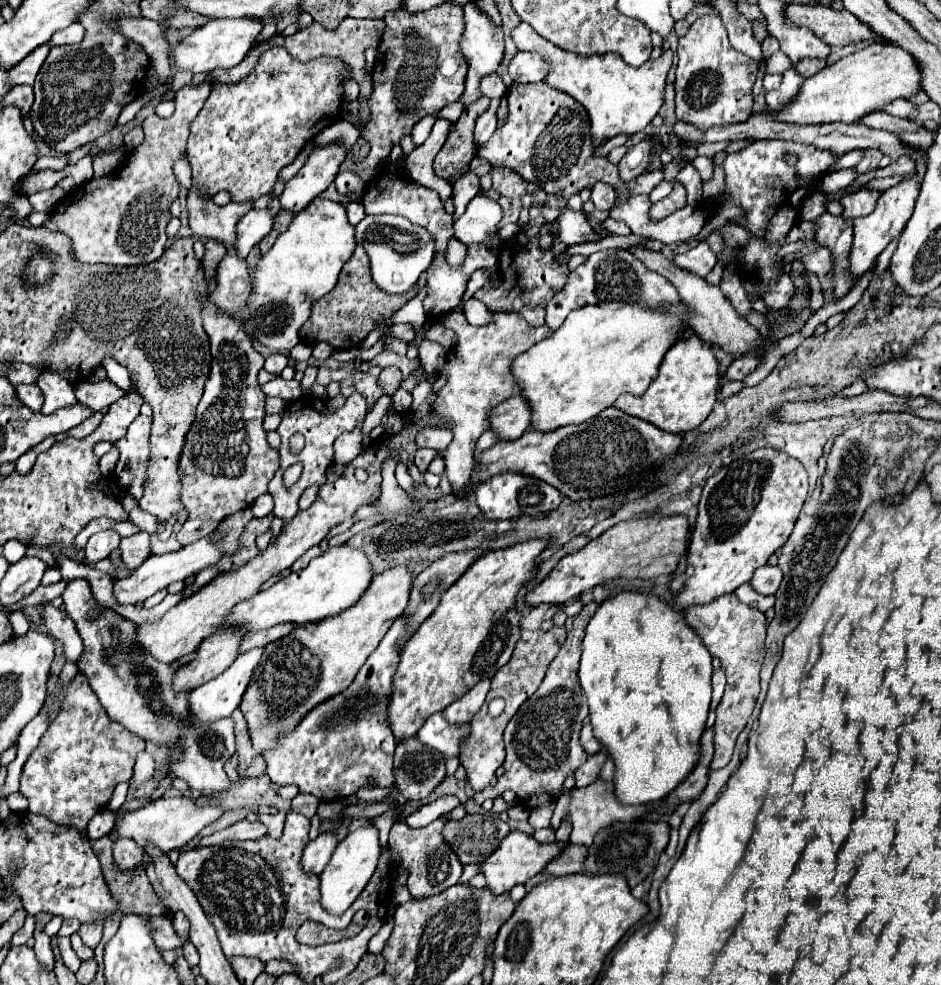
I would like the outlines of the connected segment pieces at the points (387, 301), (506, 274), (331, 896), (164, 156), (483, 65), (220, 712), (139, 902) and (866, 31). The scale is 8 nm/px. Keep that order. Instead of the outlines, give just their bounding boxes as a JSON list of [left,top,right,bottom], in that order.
[[299,245,415,349],[473,217,567,327],[319,821,381,913],[45,81,211,267],[459,3,503,105],[189,647,263,721],[91,835,169,915],[785,3,879,47]]

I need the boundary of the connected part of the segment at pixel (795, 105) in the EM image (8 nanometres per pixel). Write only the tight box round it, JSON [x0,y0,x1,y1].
[773,39,921,125]

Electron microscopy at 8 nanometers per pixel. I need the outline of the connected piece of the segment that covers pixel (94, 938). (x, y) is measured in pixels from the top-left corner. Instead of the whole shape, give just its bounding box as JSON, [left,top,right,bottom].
[79,923,103,949]

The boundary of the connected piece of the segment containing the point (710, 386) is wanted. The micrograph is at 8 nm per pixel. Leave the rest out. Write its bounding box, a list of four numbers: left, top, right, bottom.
[615,333,719,433]

